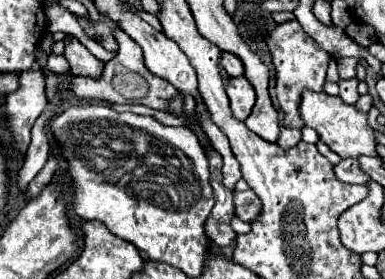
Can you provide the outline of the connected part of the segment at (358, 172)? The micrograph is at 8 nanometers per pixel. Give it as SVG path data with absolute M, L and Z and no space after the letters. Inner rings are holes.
M341 160L337 166L335 166L335 174L341 182L349 182L349 184L367 184L369 182L369 176L367 172L361 170L359 162L357 160Z

